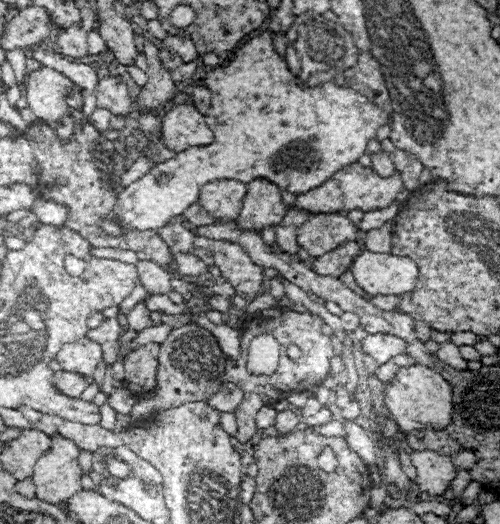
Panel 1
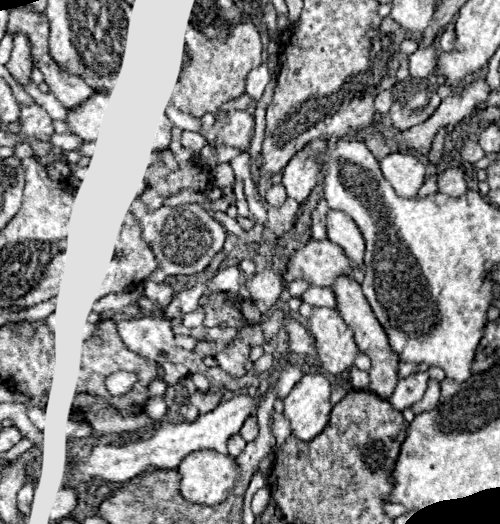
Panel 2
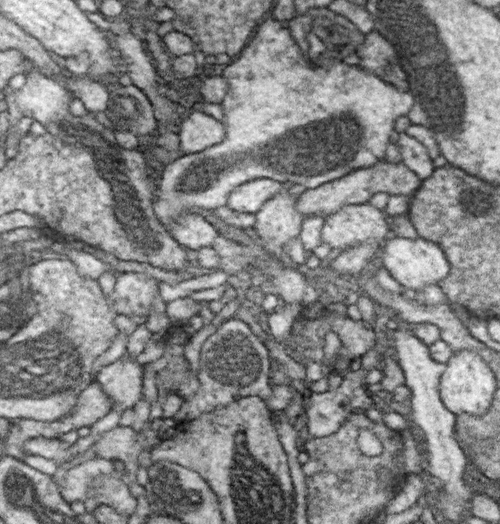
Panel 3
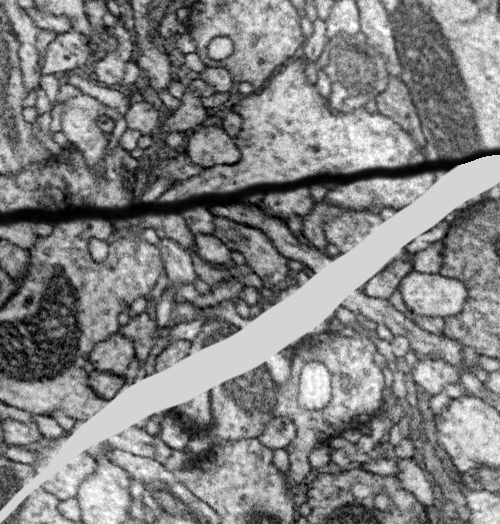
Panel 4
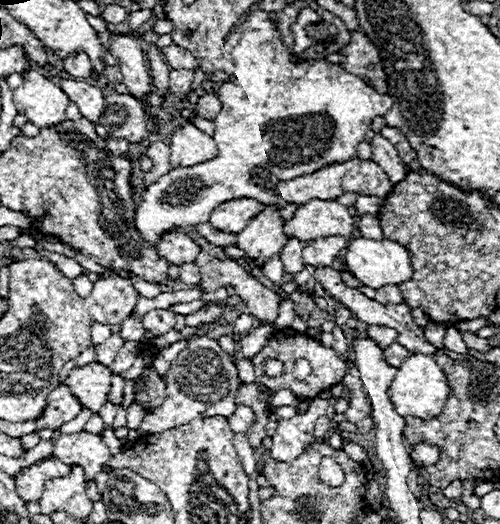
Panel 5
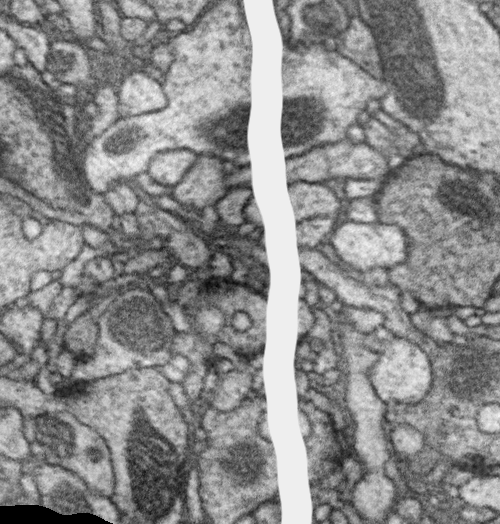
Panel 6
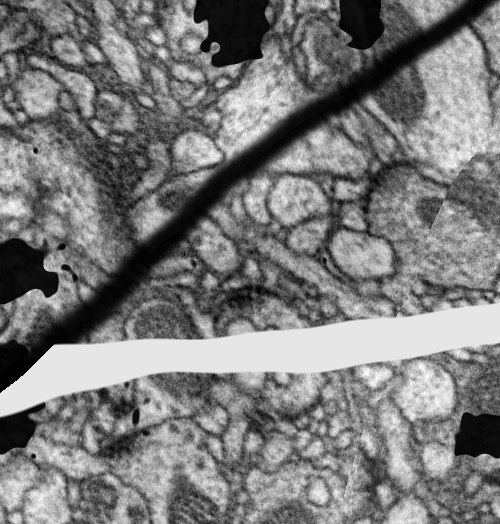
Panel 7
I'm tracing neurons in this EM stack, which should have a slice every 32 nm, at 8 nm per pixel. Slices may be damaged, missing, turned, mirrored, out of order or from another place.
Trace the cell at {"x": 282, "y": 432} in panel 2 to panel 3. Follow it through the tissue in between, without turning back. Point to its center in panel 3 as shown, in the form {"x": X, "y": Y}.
{"x": 431, "y": 293}

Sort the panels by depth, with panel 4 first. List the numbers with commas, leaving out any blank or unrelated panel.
4, 1, 7, 6, 5, 3, 2

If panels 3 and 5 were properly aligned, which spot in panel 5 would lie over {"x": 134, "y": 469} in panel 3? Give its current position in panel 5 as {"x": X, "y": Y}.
{"x": 94, "y": 476}

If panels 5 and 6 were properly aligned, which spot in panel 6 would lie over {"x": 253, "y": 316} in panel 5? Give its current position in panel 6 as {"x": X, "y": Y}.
{"x": 186, "y": 269}

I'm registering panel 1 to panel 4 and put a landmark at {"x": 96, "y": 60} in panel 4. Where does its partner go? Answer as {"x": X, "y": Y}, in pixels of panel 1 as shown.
{"x": 59, "y": 32}

